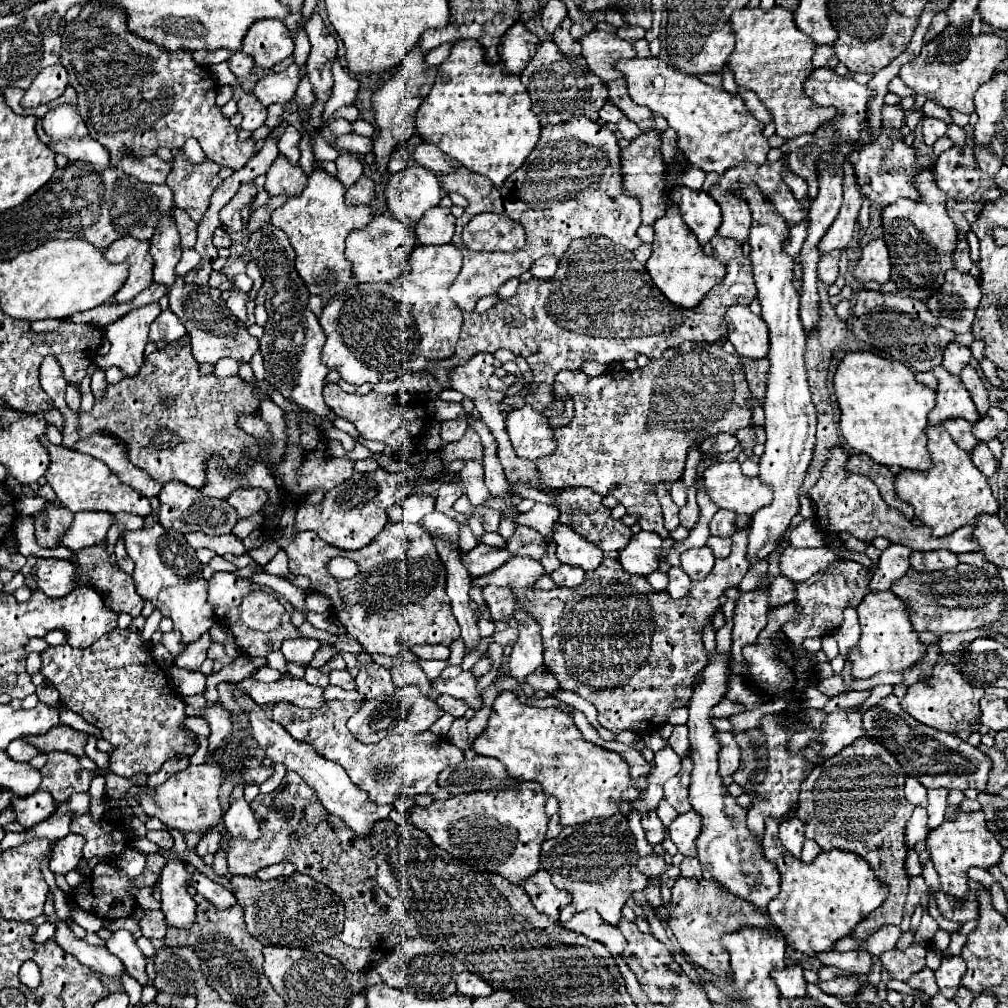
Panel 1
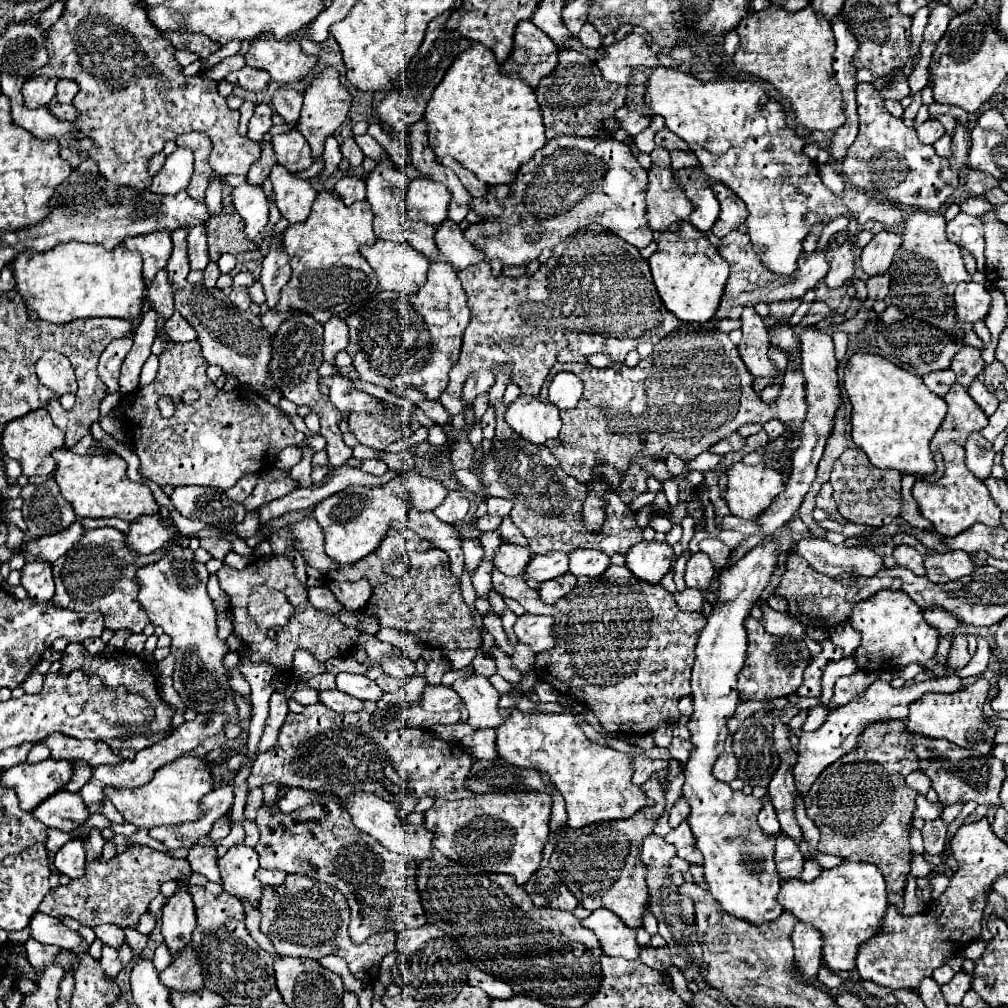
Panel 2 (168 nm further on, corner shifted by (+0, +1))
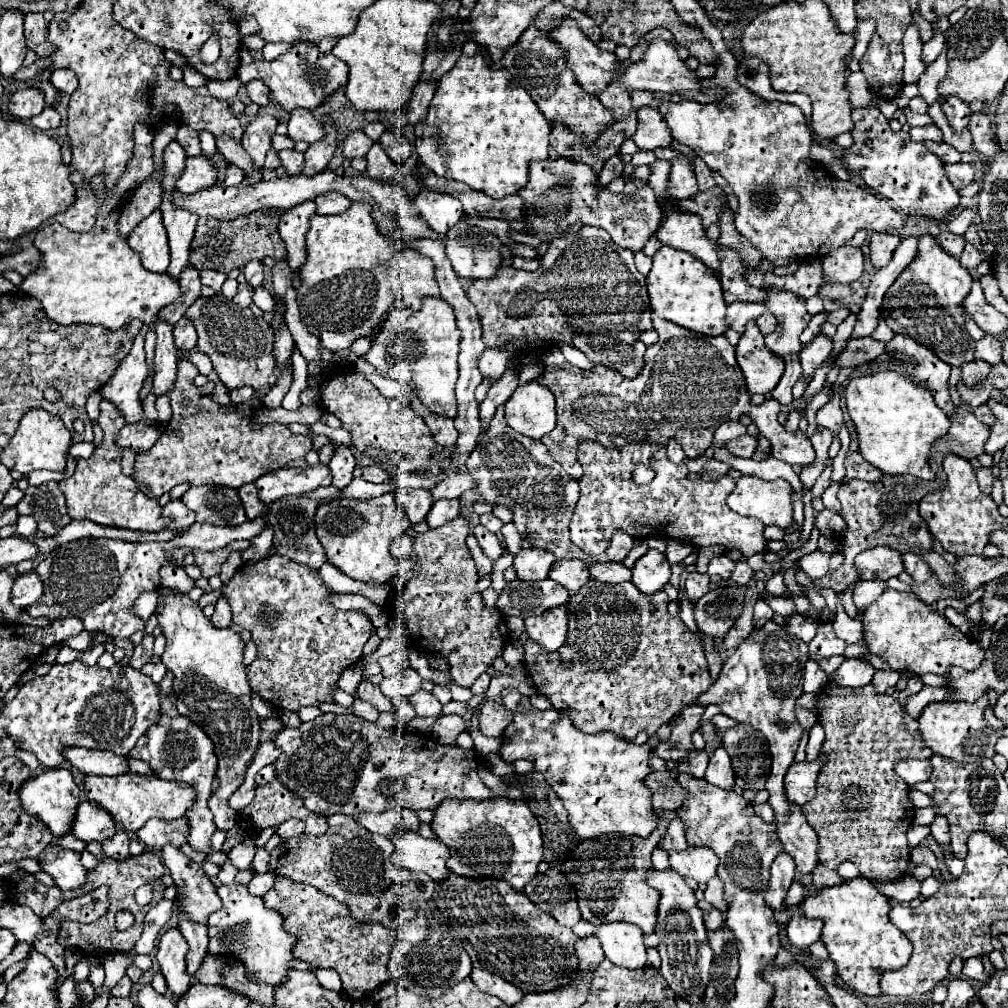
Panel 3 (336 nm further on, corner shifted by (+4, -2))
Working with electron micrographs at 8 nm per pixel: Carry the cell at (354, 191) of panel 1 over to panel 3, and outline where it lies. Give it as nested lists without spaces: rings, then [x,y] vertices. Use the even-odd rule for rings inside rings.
[[[333,191],[333,193],[325,193],[325,195],[317,195],[315,205],[317,205],[317,213],[319,215],[337,215],[343,213],[345,209],[351,207],[351,199],[345,199],[345,195]]]

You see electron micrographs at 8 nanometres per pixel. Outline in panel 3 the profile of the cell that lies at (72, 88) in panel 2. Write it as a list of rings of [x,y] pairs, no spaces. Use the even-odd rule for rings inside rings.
[[[55,69],[51,75],[51,83],[63,93],[63,95],[71,95],[77,89],[77,75],[69,69]]]

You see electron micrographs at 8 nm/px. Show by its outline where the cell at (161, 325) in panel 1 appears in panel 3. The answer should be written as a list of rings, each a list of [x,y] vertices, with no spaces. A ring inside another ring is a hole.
[[[187,317],[179,319],[179,323],[173,329],[173,337],[175,337],[177,349],[195,349],[197,347],[197,333],[195,333],[193,323]]]

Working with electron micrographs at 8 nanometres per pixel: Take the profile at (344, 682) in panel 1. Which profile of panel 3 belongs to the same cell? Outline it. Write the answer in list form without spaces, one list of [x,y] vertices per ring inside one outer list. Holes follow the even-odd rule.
[[[361,681],[361,685],[357,687],[357,695],[359,695],[359,699],[373,703],[379,711],[387,711],[387,713],[395,711],[395,705],[381,693],[379,685],[373,685],[369,681]]]

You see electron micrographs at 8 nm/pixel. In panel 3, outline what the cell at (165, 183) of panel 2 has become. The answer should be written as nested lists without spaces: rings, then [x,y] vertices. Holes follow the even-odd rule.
[[[187,157],[185,161],[185,171],[181,179],[177,181],[177,189],[181,193],[197,193],[201,189],[209,189],[217,183],[219,169],[211,165],[209,157]]]

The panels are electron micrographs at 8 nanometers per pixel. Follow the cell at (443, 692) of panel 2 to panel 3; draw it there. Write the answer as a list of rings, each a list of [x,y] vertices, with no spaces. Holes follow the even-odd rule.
[[[417,691],[417,695],[409,697],[417,717],[431,717],[431,715],[439,715],[441,713],[441,703],[433,697],[433,693],[427,691]]]

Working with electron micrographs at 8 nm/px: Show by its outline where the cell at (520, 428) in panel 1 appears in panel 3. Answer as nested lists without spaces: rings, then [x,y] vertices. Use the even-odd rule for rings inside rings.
[[[541,381],[519,385],[505,403],[507,423],[521,435],[541,439],[555,427],[555,399]]]

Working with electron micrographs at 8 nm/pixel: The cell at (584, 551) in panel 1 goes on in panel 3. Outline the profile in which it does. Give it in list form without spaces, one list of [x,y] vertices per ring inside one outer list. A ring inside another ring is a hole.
[[[595,563],[589,565],[591,569],[591,577],[601,581],[601,583],[623,583],[623,581],[631,581],[631,569],[627,569],[623,563]]]

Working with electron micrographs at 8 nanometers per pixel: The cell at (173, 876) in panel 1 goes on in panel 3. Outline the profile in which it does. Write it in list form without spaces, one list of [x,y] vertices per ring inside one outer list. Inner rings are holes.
[[[169,929],[163,933],[159,941],[159,951],[157,951],[157,961],[161,967],[161,973],[167,981],[167,987],[171,991],[171,997],[177,1001],[193,983],[193,977],[187,973],[185,965],[185,953],[187,953],[187,943],[177,929]]]

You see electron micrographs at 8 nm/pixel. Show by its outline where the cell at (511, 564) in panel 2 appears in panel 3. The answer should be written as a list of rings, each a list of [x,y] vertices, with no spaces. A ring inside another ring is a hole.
[[[523,549],[515,557],[515,571],[521,579],[531,579],[531,581],[541,581],[549,577],[551,565],[555,563],[555,555],[551,551],[543,549]]]

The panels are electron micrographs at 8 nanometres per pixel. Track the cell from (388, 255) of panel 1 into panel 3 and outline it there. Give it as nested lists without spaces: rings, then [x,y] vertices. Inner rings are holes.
[[[401,249],[397,257],[387,263],[387,269],[389,281],[393,289],[399,289],[405,307],[417,311],[425,297],[441,297],[433,261],[415,249]]]

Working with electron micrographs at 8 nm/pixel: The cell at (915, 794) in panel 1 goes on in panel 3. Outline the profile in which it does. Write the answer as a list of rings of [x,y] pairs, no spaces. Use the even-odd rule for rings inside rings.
[[[905,759],[901,763],[895,763],[895,773],[913,787],[919,781],[927,781],[931,775],[931,763],[927,759]]]

